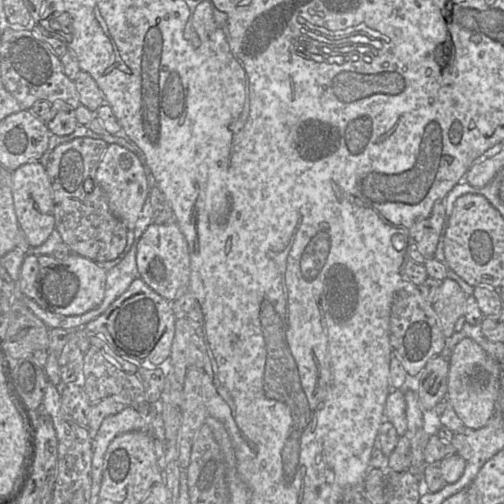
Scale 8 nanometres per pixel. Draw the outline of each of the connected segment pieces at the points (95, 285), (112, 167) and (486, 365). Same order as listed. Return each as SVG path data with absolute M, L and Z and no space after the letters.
M73 252L65 259L28 253L16 283L19 293L34 300L42 309L60 315L76 316L101 304L105 296L106 277L107 271L97 262Z
M110 143L98 165L96 179L107 196L111 212L128 230L134 230L149 192L145 170L138 156L125 147Z
M464 338L455 345L448 363L448 389L445 398L465 426L474 430L484 427L496 409L503 374L500 363L489 357L471 338Z

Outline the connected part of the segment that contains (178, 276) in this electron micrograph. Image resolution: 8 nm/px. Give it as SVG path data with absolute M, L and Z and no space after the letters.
M178 223L149 225L138 240L136 264L139 278L160 296L169 302L181 297L189 289L190 254Z

